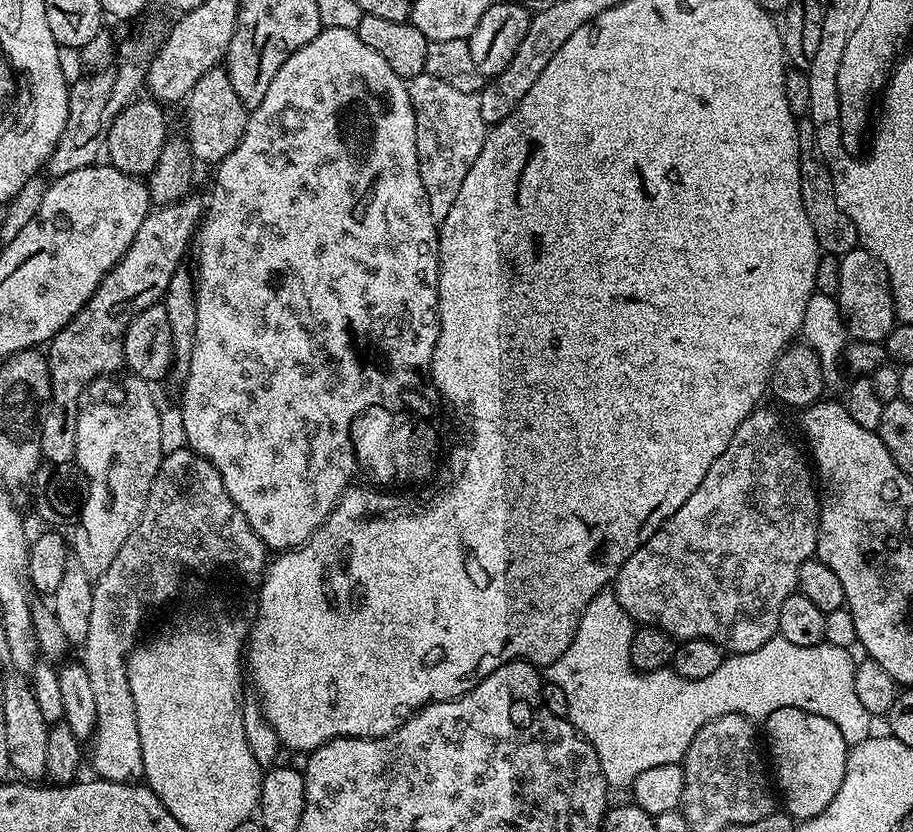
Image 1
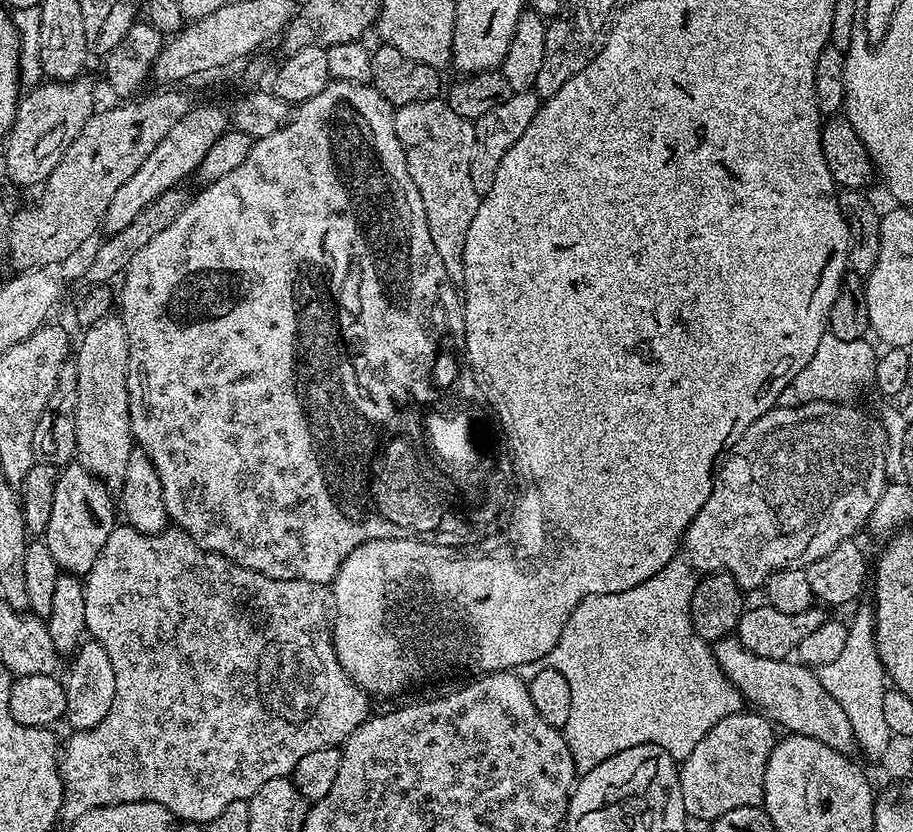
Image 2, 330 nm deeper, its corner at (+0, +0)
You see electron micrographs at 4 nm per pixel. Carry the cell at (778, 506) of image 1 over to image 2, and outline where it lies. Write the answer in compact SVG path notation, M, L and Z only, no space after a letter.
M814 401L812 403L797 403L797 408L777 406L771 408L766 414L762 414L762 418L758 418L758 422L754 422L754 426L750 426L741 434L731 445L730 451L723 457L722 463L715 473L710 498L706 498L702 510L698 510L694 522L690 522L690 526L684 531L682 552L697 573L728 572L734 578L734 582L738 582L740 588L760 590L778 570L807 569L808 565L818 562L818 558L830 554L830 550L834 550L834 546L853 539L857 535L855 532L869 523L871 512L886 487L887 450L883 426L879 419L875 415L867 416L862 409L851 408L850 405L852 404L848 402Z

